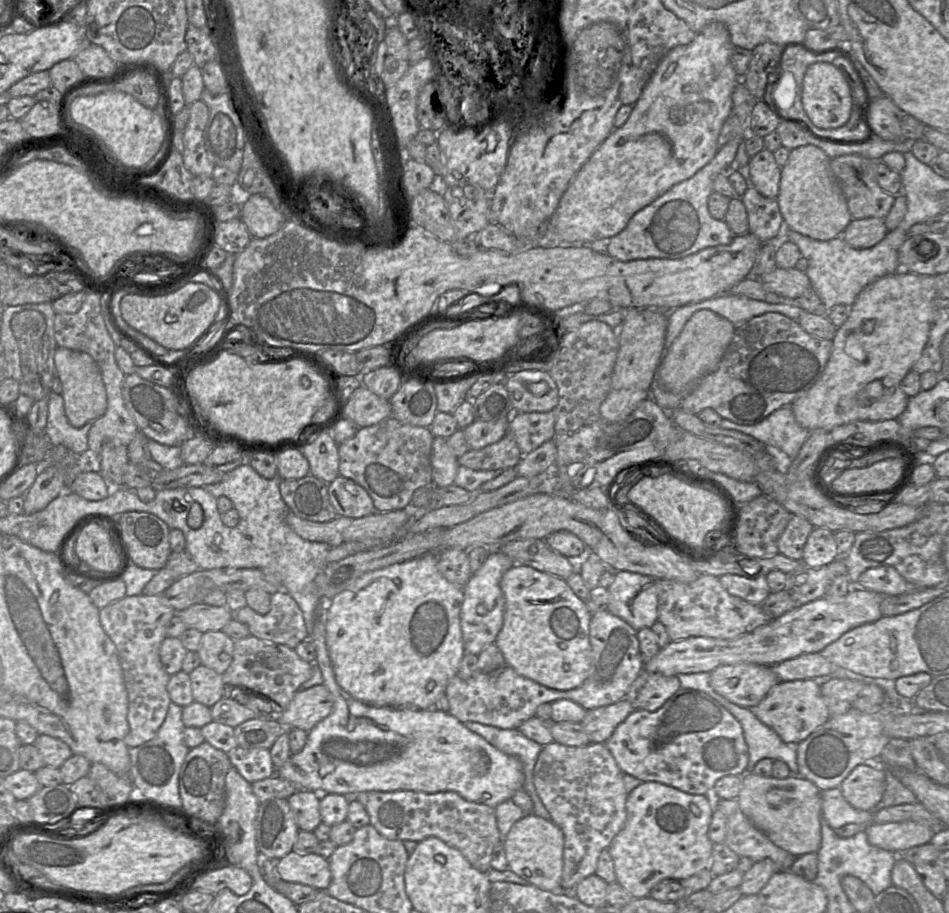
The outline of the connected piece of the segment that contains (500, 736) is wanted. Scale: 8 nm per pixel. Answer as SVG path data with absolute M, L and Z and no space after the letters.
M468 722L464 723L464 725L468 730L481 736L500 752L515 757L521 762L524 772L522 790L529 795L533 802L532 813L544 820L551 821L551 816L538 797L533 783L535 763L543 746L526 738L518 730L498 729L476 722Z

